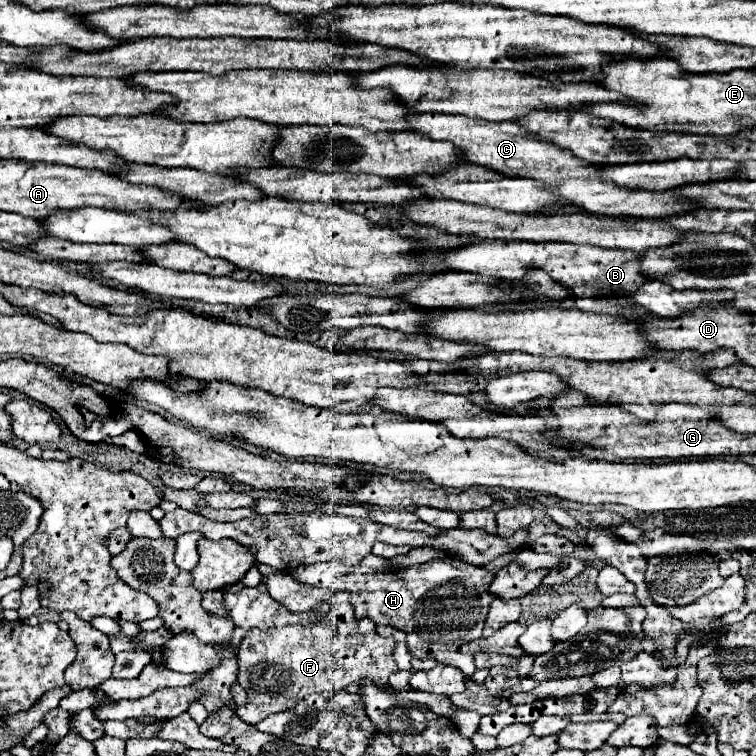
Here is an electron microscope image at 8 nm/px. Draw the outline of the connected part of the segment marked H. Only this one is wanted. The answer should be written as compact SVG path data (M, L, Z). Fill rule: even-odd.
M449 556L433 560L433 562L410 566L405 570L393 570L393 572L379 572L368 567L361 567L364 570L363 572L359 572L359 567L361 566L358 566L357 572L353 573L353 568L345 566L345 564L337 564L337 562L321 562L321 564L313 564L313 566L297 568L297 570L293 570L293 572L291 572L291 576L293 576L297 582L303 582L303 584L307 584L307 586L325 586L325 588L335 588L335 590L345 590L345 592L349 592L349 594L351 594L351 604L353 604L353 608L355 608L355 616L357 616L357 618L371 618L375 624L387 624L387 626L393 626L393 628L403 630L403 632L407 634L407 648L409 648L409 652L411 652L415 658L421 658L421 660L425 660L425 658L433 658L433 660L437 660L439 664L449 664L449 666L459 668L465 676L471 676L471 674L475 672L473 656L469 656L469 654L461 654L461 650L459 650L459 648L461 648L463 644L469 644L469 642L473 642L473 640L481 638L483 624L485 624L485 616L487 616L487 612L489 612L489 604L491 604L491 602L493 602L493 598L495 598L495 596L493 596L493 592L489 592L489 584L493 582L493 576L495 576L495 572L493 572L493 570L483 568L483 566L475 566L464 561L463 564L460 564L460 562L450 558Z

